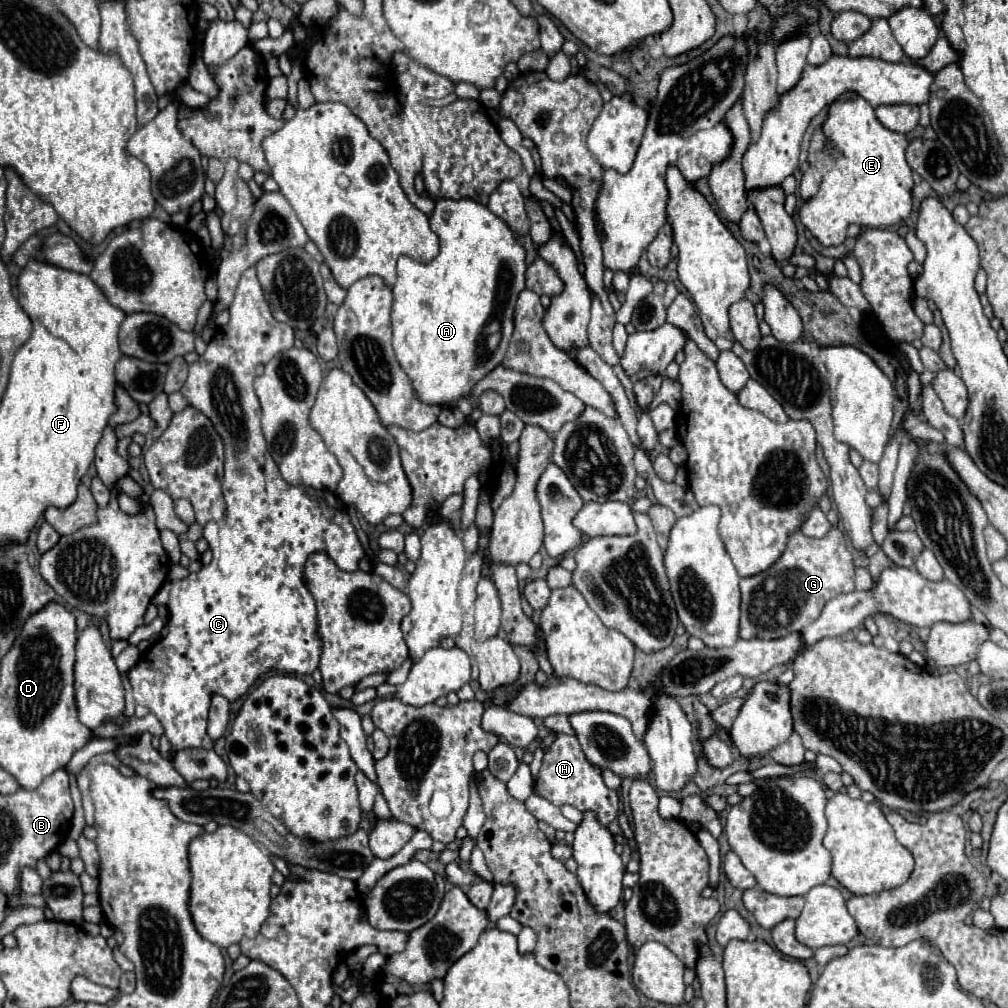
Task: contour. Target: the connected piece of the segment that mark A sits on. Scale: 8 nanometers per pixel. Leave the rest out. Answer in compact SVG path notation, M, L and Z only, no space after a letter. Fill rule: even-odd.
M439 198L435 200L435 210L433 214L429 216L429 224L431 224L431 230L435 234L439 234L439 240L441 240L441 250L439 254L431 260L431 262L417 262L409 256L401 256L397 260L397 282L393 286L393 310L391 310L391 324L393 324L393 348L395 348L395 354L397 354L397 360L399 364L403 366L405 374L411 378L413 382L413 388L417 390L419 394L419 400L421 402L427 402L427 404L445 404L445 402L451 402L451 400L457 400L457 398L467 398L471 388L487 374L491 372L497 364L501 364L503 356L505 356L505 350L507 350L507 342L513 334L513 312L515 312L515 302L517 302L517 296L521 290L525 290L525 250L517 244L517 240L513 238L513 232L509 230L509 226L499 218L495 216L487 206L471 200L471 198L461 198L461 200L447 200L447 198ZM509 272L511 274L511 280L505 282L503 274Z

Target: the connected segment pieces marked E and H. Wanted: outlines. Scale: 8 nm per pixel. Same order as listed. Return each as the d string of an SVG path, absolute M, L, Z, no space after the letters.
M863 98L835 100L821 128L825 134L823 152L833 166L823 176L819 192L801 206L799 218L803 226L823 246L838 246L844 242L849 224L863 228L901 224L911 212L913 188L911 168L905 160L905 134L881 126L875 110Z
M557 734L553 744L549 746L549 750L545 752L539 780L535 784L535 792L539 796L547 798L549 802L553 802L559 810L563 804L571 804L571 806L579 808L581 812L593 810L593 812L597 812L597 818L603 826L609 826L617 818L617 810L619 810L617 792L605 786L601 770L587 762L577 738L571 734Z

